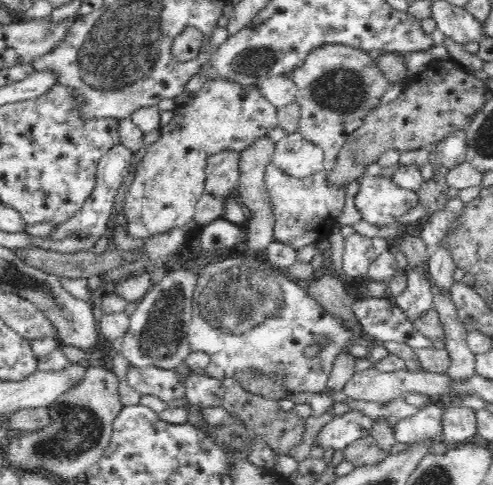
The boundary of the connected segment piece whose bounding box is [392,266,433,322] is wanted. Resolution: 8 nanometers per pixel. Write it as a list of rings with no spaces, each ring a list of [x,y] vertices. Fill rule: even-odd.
[[[409,268],[408,286],[402,294],[393,297],[394,302],[406,313],[410,321],[426,312],[433,304],[433,293],[425,268]]]

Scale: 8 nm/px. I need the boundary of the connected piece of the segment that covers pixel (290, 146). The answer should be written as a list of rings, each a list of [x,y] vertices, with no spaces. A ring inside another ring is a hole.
[[[297,130],[275,143],[272,162],[292,178],[306,178],[322,172],[323,150],[308,142]]]

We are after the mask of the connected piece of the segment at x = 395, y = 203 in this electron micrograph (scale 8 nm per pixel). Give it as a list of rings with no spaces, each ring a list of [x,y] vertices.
[[[365,174],[359,178],[360,188],[355,206],[362,220],[377,227],[389,229],[396,218],[418,205],[418,196],[412,190],[404,190],[391,178]]]

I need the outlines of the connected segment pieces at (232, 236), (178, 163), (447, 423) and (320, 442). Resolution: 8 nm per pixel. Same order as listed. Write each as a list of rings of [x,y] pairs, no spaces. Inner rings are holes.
[[[222,218],[204,225],[200,234],[201,249],[206,251],[229,251],[242,241],[242,228]]]
[[[229,80],[206,81],[190,102],[177,105],[168,124],[160,125],[160,136],[148,146],[143,159],[136,164],[135,176],[126,192],[124,216],[127,232],[134,239],[148,240],[152,234],[170,228],[188,228],[195,216],[196,204],[203,195],[204,169],[207,160],[222,151],[244,150],[256,137],[277,126],[277,108],[268,102],[255,86],[240,86]]]
[[[442,402],[442,407],[443,433],[446,442],[460,446],[477,434],[476,410],[470,405],[448,405],[448,402]]]
[[[355,410],[342,416],[336,415],[316,434],[314,445],[322,450],[343,451],[345,446],[357,438],[370,435],[373,424],[373,420]]]

